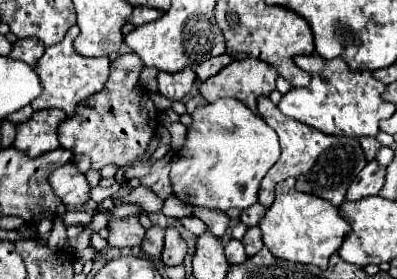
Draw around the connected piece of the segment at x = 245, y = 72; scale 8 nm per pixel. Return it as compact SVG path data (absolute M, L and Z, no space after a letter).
M246 58L228 64L224 70L220 70L220 74L208 78L208 82L202 82L198 90L208 102L230 96L244 102L252 112L258 112L258 96L268 96L276 88L276 78L278 72L266 62Z

